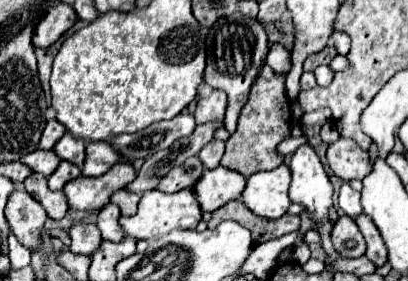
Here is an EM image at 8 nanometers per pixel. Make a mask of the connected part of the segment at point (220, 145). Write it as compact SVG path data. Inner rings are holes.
M210 141L208 145L202 147L202 151L198 153L200 161L204 163L206 169L214 169L220 165L220 159L222 159L222 153L224 153L224 141Z

